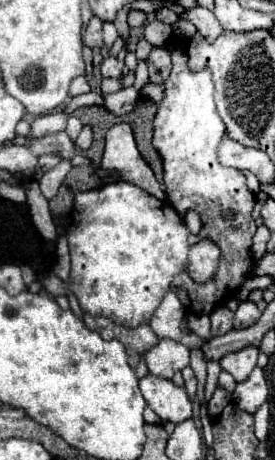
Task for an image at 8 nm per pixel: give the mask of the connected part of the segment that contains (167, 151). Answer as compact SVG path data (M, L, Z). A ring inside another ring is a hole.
M170 41L166 45L172 57L172 73L166 79L166 97L158 105L158 113L154 119L154 147L164 159L164 183L170 203L180 215L194 209L198 211L204 227L200 235L190 235L190 243L198 243L200 239L210 239L220 247L220 265L214 273L214 279L206 283L196 283L188 271L184 269L172 281L172 291L180 297L182 305L188 313L212 313L214 305L222 301L230 291L240 289L246 281L246 273L252 269L252 237L256 233L256 223L252 219L252 207L256 197L246 187L246 177L240 169L224 167L218 161L218 145L226 137L226 125L220 119L214 103L214 83L208 69L192 73L186 65L188 55L184 45Z

